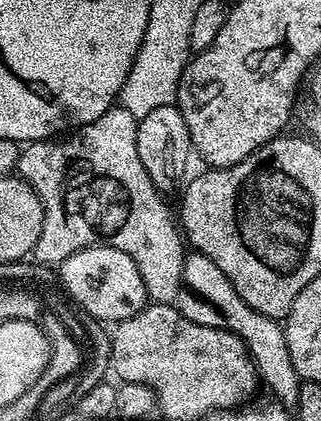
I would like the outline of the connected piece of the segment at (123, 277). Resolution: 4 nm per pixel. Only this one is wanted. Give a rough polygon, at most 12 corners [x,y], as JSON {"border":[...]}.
{"border":[[92,245],[57,266],[70,297],[116,325],[149,303],[125,251]]}

